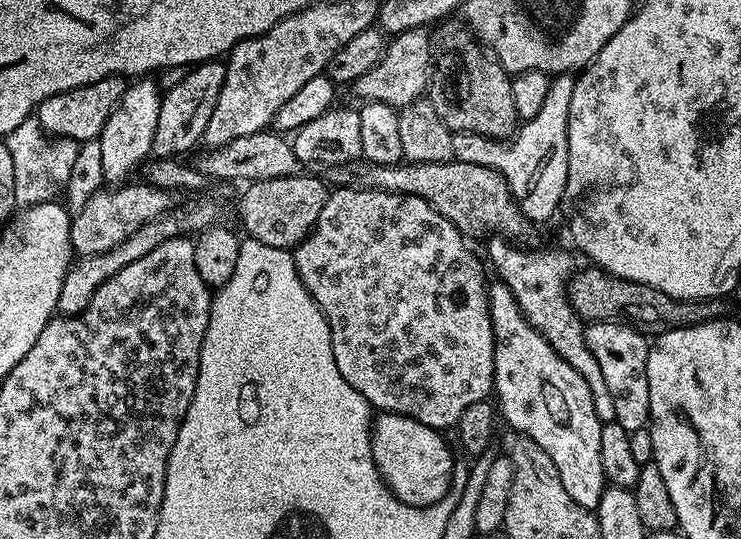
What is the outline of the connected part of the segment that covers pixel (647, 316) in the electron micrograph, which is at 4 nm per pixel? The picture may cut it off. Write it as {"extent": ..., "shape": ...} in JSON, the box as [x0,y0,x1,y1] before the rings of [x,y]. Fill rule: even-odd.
{"extent":[568,266,724,334],"shape":[[[587,266],[573,275],[568,286],[568,300],[580,319],[585,322],[615,320],[627,322],[648,334],[659,334],[670,330],[682,330],[686,326],[701,324],[707,320],[723,317],[724,300],[679,300],[654,290],[654,286],[642,286],[638,282],[623,280],[595,266]]]}

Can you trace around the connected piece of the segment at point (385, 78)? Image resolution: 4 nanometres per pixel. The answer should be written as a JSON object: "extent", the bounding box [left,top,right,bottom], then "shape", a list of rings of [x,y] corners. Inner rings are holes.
{"extent":[354,28,434,110],"shape":[[[415,28],[391,37],[384,49],[384,56],[362,78],[354,82],[354,89],[364,102],[389,104],[397,110],[410,102],[421,99],[428,91],[430,69],[434,64],[434,44],[422,28]]]}

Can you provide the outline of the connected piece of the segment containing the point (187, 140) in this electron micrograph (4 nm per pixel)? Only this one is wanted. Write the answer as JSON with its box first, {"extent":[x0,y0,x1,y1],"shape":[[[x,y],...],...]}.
{"extent":[152,59,225,158],"shape":[[[219,59],[206,60],[189,70],[178,86],[167,89],[161,95],[158,130],[154,130],[152,143],[153,157],[180,158],[184,156],[183,152],[190,151],[195,144],[203,141],[206,122],[210,122],[210,114],[214,114],[214,106],[218,106],[218,94],[222,94],[225,82],[225,65]]]}

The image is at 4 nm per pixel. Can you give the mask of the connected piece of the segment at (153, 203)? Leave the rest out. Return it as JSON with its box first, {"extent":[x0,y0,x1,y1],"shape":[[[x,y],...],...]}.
{"extent":[70,182,174,257],"shape":[[[129,182],[123,186],[108,186],[103,190],[95,192],[86,206],[78,210],[72,216],[72,229],[70,238],[72,239],[72,250],[77,257],[93,256],[102,254],[106,250],[114,250],[134,230],[146,226],[151,220],[157,220],[163,212],[173,207],[174,200],[167,191],[155,188],[151,183]]]}

